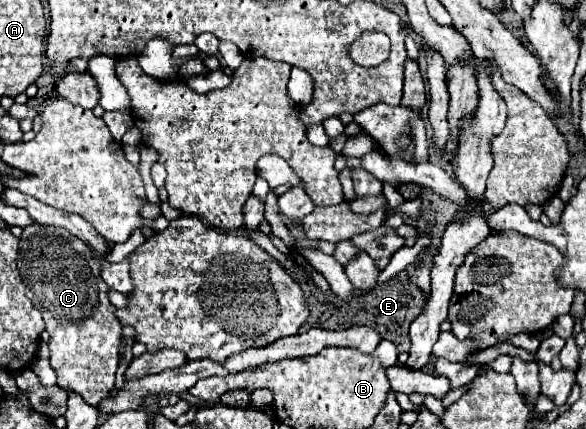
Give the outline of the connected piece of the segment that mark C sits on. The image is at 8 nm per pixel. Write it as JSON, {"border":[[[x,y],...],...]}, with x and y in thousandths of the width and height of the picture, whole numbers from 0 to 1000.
{"border":[[[56,517],[39,531],[29,625],[46,667],[46,695],[70,727],[77,769],[87,779],[84,839],[97,867],[97,900],[138,918],[155,946],[169,942],[196,900],[206,802],[206,755],[186,704],[169,606],[111,531]]]}

